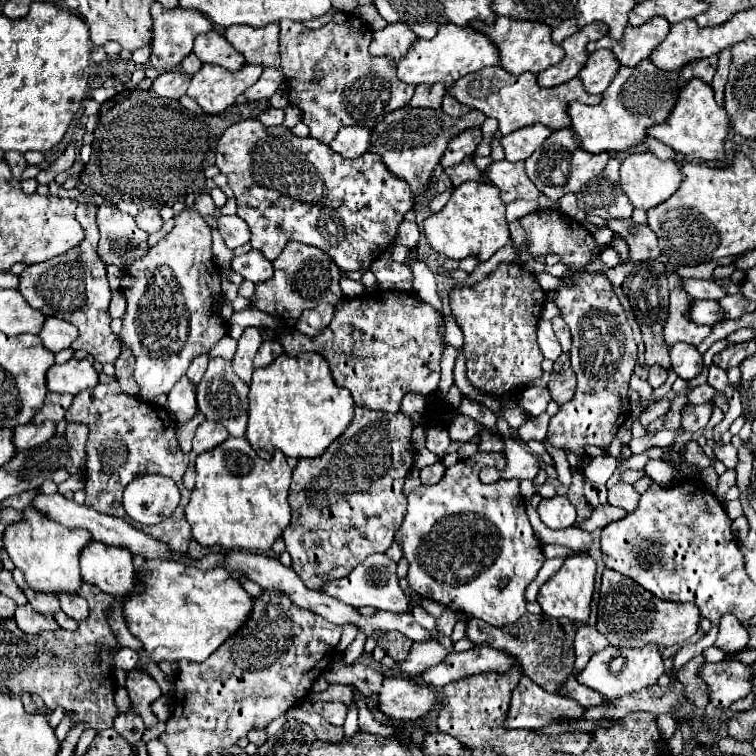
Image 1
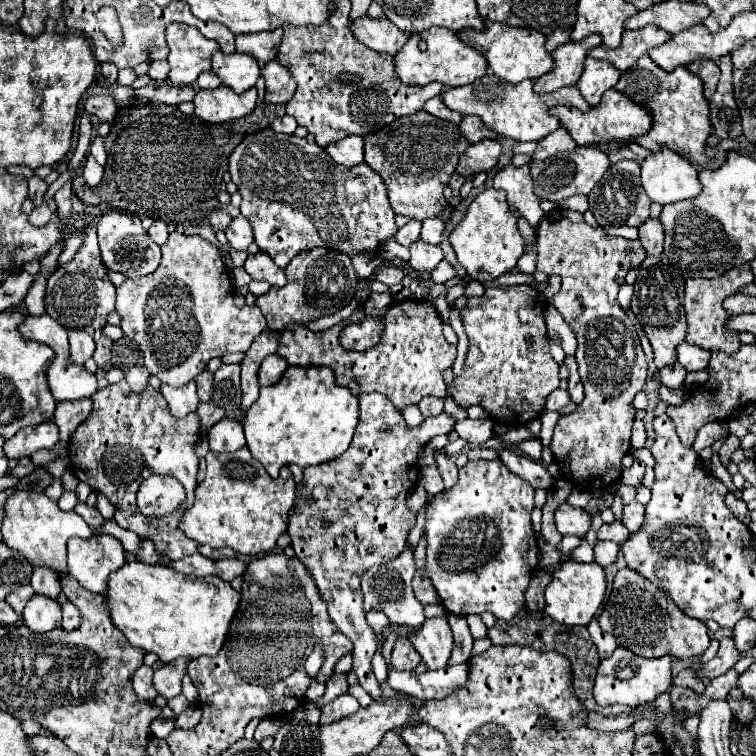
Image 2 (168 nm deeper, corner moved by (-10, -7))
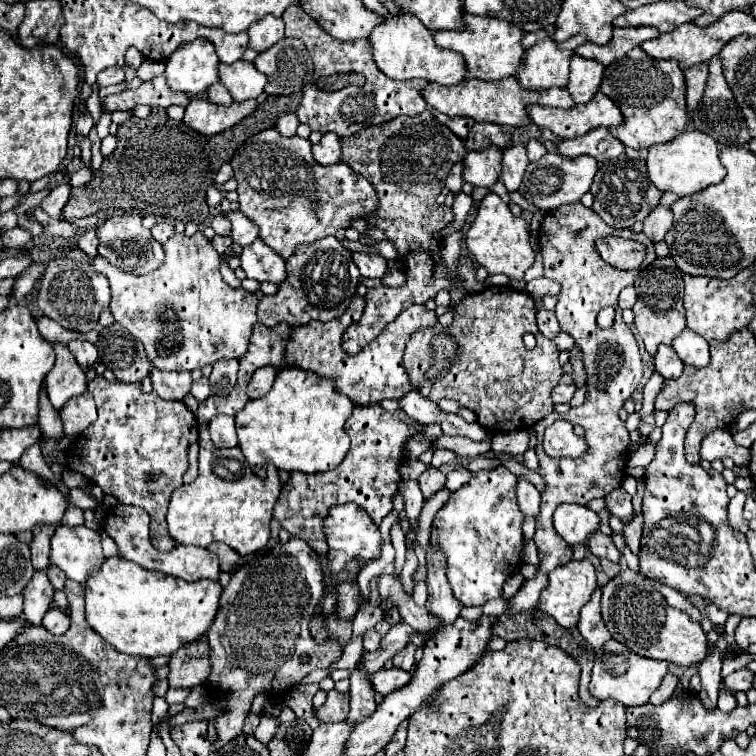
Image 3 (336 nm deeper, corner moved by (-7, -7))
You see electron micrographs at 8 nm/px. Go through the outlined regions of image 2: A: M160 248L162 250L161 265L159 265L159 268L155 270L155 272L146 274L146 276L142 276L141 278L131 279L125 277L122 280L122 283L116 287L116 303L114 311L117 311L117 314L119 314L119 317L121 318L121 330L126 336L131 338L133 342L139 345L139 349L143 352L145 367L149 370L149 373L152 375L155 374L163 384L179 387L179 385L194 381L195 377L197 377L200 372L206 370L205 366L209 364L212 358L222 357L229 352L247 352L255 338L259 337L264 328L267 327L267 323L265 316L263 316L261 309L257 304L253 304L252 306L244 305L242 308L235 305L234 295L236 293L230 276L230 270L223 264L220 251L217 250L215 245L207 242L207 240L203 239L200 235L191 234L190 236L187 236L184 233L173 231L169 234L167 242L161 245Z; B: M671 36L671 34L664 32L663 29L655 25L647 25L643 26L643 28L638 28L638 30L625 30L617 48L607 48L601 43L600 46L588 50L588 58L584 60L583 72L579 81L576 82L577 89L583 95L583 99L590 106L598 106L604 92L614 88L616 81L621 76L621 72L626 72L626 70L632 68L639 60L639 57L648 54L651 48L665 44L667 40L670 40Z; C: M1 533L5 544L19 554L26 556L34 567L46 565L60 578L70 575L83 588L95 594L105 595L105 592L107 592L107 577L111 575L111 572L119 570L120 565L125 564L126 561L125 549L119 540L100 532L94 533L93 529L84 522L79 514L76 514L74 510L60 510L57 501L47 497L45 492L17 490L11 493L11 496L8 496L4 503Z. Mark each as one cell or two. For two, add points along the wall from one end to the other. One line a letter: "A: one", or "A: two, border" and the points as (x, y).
A: one
B: two, border (588, 57), (595, 57), (599, 60), (602, 59), (610, 62), (621, 71)
C: two, border (94, 533), (87, 539), (73, 536), (66, 542), (65, 558), (66, 572), (68, 574)

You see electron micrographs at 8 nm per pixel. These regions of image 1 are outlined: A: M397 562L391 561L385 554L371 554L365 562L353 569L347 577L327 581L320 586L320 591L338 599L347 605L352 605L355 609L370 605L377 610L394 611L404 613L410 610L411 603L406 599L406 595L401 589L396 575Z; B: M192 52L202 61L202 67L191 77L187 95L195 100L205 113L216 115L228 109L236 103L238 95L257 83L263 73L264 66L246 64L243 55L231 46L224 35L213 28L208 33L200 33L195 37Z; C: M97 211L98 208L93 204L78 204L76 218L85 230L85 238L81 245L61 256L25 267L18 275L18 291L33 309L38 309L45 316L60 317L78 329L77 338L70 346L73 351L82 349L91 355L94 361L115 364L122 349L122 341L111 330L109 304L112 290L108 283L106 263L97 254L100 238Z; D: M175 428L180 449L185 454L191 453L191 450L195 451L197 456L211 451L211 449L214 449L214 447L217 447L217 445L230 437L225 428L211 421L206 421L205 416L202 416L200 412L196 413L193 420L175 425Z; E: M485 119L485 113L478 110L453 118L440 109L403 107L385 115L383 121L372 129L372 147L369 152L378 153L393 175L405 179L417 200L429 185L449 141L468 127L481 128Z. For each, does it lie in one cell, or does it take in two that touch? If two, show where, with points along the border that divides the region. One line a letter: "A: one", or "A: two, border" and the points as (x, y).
A: one
B: two, border (202, 64), (208, 62), (224, 66), (231, 71), (245, 64)
C: one
D: two, border (205, 421), (203, 420), (194, 431), (191, 440), (192, 449)
E: one

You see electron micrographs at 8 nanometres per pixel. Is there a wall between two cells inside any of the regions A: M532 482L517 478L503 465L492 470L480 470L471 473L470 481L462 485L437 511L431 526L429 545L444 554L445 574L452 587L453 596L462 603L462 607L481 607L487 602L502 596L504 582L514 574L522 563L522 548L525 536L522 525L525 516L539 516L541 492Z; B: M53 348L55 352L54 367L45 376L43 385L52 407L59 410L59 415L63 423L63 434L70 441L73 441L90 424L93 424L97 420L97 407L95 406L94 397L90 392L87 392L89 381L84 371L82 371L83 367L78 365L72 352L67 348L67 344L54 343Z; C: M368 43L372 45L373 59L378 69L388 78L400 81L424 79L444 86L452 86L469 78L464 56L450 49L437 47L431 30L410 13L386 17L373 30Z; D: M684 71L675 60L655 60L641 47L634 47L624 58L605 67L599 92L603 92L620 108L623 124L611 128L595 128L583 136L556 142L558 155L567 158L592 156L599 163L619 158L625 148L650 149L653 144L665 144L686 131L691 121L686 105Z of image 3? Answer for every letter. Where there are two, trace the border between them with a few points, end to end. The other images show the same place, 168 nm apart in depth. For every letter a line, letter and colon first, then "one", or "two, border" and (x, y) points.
A: two, border (517, 478), (516, 500), (524, 516)
B: two, border (86, 392), (84, 391), (71, 397), (59, 411)
C: one
D: two, border (610, 129), (609, 131), (627, 147)

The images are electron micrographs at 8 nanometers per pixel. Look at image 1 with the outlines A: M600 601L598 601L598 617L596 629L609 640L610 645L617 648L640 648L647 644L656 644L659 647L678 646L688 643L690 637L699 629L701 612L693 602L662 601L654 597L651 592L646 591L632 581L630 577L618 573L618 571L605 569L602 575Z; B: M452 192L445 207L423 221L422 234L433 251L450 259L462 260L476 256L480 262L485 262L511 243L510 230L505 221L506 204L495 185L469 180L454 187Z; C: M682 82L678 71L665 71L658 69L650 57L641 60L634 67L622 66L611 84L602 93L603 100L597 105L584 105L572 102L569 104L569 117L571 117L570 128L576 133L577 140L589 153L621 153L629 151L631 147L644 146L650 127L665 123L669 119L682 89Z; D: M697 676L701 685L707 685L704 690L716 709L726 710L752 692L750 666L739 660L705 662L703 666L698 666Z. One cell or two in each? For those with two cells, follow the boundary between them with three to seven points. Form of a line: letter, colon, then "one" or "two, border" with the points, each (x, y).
A: one
B: one
C: one
D: one

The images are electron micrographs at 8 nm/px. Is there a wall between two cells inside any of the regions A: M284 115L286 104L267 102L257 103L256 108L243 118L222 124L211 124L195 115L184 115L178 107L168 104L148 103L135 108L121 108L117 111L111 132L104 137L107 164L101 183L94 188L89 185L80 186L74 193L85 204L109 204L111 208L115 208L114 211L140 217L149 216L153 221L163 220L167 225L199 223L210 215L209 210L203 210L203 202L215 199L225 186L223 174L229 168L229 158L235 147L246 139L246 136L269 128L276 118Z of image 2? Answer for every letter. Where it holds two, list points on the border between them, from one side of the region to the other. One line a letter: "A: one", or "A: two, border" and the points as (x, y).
A: one

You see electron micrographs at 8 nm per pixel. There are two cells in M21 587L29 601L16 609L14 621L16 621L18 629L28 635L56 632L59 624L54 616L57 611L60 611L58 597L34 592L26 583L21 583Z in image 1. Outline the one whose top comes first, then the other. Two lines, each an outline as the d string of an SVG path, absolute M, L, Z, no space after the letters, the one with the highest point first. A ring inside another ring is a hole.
M21 583L23 593L29 600L30 608L33 608L34 612L50 614L50 616L55 616L57 611L60 611L60 602L58 597L48 596L46 593L38 593L31 590L29 585L26 583Z
M27 602L23 606L18 606L15 612L14 621L17 623L18 629L28 635L37 635L41 632L56 632L59 624L50 614L34 612Z

